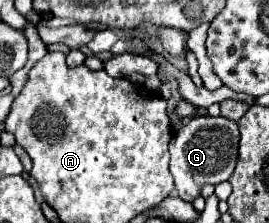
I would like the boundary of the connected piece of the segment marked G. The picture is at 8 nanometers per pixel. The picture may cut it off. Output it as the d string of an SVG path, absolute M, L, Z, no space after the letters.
M222 115L196 117L190 121L190 125L186 125L186 129L180 129L180 133L176 133L170 141L170 173L174 175L178 197L184 201L194 201L194 197L200 195L200 187L204 183L216 185L220 181L226 181L234 171L238 159L238 141L238 123Z

